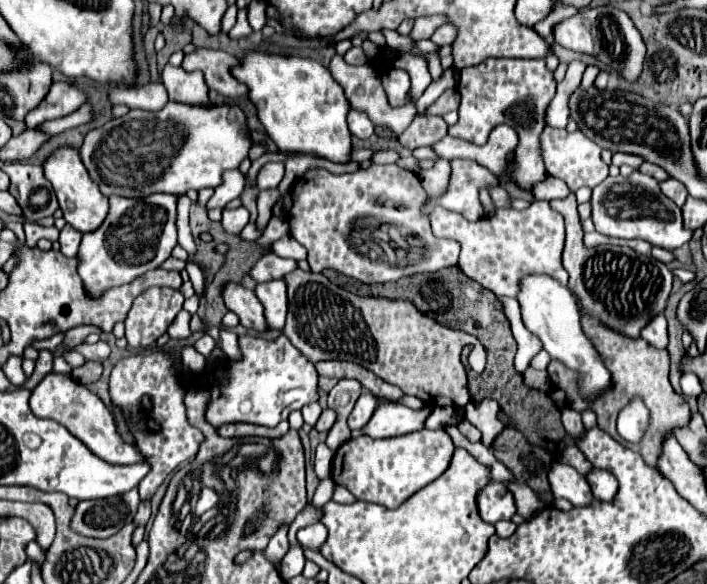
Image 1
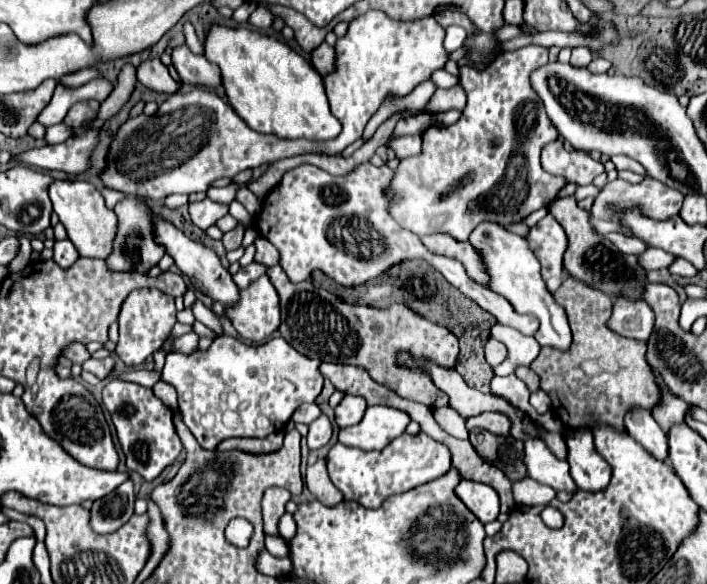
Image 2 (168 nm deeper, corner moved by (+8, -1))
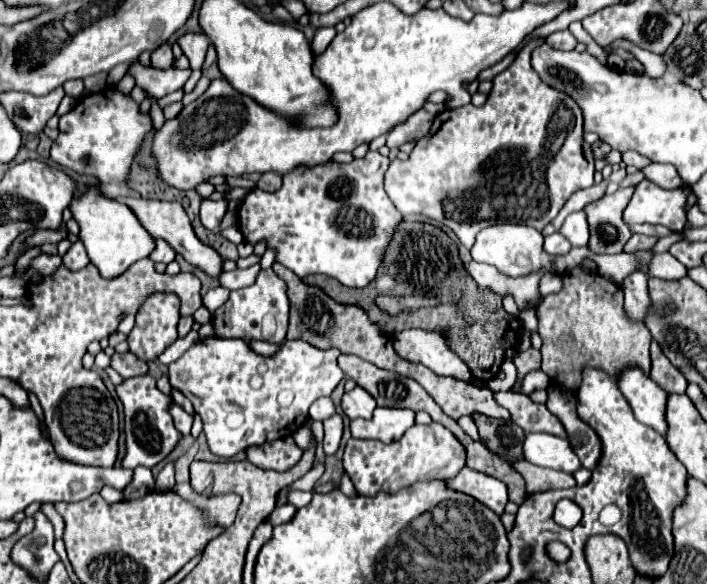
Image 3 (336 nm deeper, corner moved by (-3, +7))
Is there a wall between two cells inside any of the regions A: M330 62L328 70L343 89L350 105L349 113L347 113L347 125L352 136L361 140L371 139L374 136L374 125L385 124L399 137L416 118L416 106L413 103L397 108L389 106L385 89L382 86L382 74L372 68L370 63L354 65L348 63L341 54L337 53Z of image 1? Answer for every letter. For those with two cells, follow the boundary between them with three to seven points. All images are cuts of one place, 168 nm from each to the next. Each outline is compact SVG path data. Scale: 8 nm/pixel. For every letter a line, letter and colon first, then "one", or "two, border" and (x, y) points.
A: two, border (350, 107), (363, 110), (374, 124)

